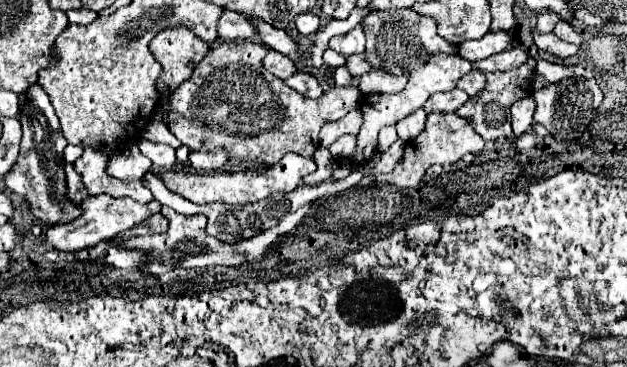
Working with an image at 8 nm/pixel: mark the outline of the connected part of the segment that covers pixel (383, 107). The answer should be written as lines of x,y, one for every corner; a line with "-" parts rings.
437,52
435,56
429,56
429,60
423,66
409,72
409,80
407,80
407,86
403,88
403,92
399,92
399,94
365,94
359,104
359,110
363,114
363,126
357,134
357,146
355,146
355,152
351,154
349,162
365,164
367,160
371,160
377,152
377,134
383,126
397,124
397,120
405,118
409,112
415,112
417,108
421,108
431,94
453,90
455,84
459,82
459,78
465,76
469,70
471,70
471,62
463,60
461,56

